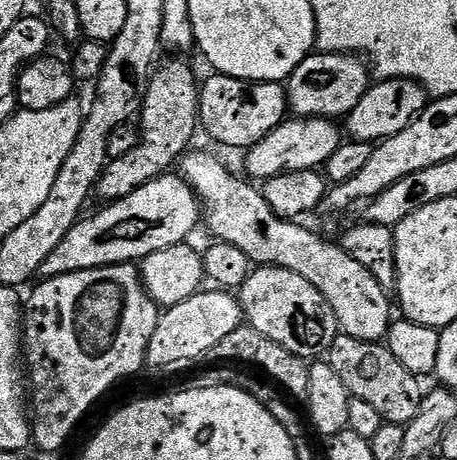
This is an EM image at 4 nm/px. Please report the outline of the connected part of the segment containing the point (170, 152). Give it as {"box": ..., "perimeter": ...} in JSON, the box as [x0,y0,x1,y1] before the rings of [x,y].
{"box":[96,57,199,201],"perimeter":[[[169,57],[165,64],[162,62],[150,75],[149,84],[145,87],[145,93],[139,108],[141,123],[139,122],[137,147],[131,149],[131,153],[123,153],[123,157],[110,159],[105,171],[97,181],[96,194],[98,196],[101,194],[105,201],[127,197],[131,193],[135,193],[135,189],[139,189],[143,185],[147,185],[152,179],[157,179],[166,174],[172,168],[169,166],[172,163],[174,166],[181,156],[194,146],[193,138],[196,137],[197,131],[199,135],[199,78],[197,79],[196,73],[193,72],[192,65],[184,63],[181,59],[184,58]]]}

